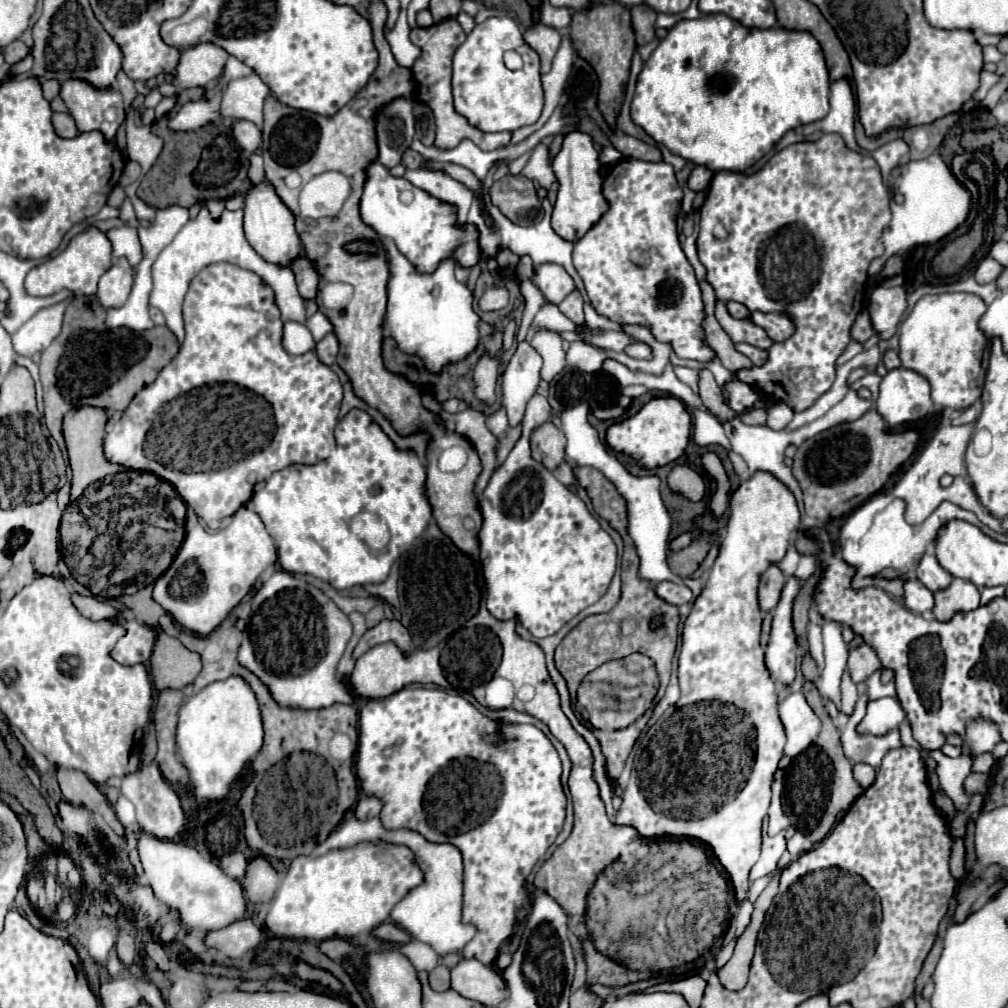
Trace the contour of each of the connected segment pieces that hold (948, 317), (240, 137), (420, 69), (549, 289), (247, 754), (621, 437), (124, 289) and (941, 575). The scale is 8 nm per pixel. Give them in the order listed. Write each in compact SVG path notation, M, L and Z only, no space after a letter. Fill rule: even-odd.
M972 293L924 295L902 321L898 357L904 369L912 369L932 385L932 401L940 409L964 411L982 397L990 357L990 343L978 329L986 305Z
M234 121L232 131L234 131L234 139L238 141L238 145L248 153L254 153L262 143L262 133L254 123Z
M446 19L444 23L436 23L436 25L426 27L426 29L422 29L422 27L412 29L412 43L416 43L422 49L422 55L416 59L416 63L412 67L414 79L418 83L416 97L418 97L418 101L424 101L434 111L434 117L436 117L436 141L434 141L434 147L452 149L462 139L470 139L480 149L494 151L494 149L506 147L510 143L512 133L484 133L484 131L472 127L464 115L456 113L454 103L452 103L452 87L450 87L452 55L458 49L458 45L464 43L464 39L466 39L466 33L462 31L462 27L458 25L456 19Z
M545 263L534 268L531 281L542 289L545 299L556 305L576 289L574 280L566 270L552 263Z
M238 675L214 681L180 705L174 735L176 757L188 771L190 791L196 803L216 805L228 797L232 783L262 749L264 727L258 699Z
M658 397L646 403L634 417L622 423L614 423L606 433L606 441L612 449L634 457L640 465L644 465L642 469L656 469L676 461L686 451L690 441L690 425L692 417L684 403L672 397ZM650 461L654 463L650 465Z
M122 257L100 277L96 299L104 309L122 307L130 295L132 281L134 281L134 271L130 263Z
M926 553L922 557L922 561L920 561L918 569L916 569L916 575L932 593L946 589L952 583L952 575L948 571L944 571L940 567L940 563L936 561L936 557L930 555L930 553Z

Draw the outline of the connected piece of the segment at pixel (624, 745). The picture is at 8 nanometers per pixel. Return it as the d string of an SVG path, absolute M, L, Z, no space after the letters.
M638 719L636 723L622 727L622 729L614 729L614 731L596 731L600 743L602 743L602 753L606 757L606 771L610 779L618 779L622 773L622 767L626 763L626 757L632 751L634 741L638 739L640 731L644 727L644 721Z

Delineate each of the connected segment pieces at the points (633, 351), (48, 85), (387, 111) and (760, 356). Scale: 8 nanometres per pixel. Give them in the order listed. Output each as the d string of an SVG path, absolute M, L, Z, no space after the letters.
M630 343L624 347L624 353L636 359L650 359L650 349L644 343Z
M36 77L36 79L40 81L40 85L42 85L42 93L44 93L44 97L46 97L48 101L54 99L54 97L58 97L60 85L58 85L56 79L44 79L44 77Z
M398 97L388 103L376 121L376 137L378 137L378 163L386 169L392 169L400 163L402 153L414 141L414 117L412 103Z
M738 343L738 351L744 353L756 367L764 365L766 359L768 359L768 351L758 349L758 347L754 347L754 345L748 345L748 343Z

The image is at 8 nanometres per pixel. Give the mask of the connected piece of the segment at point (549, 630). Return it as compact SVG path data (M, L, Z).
M536 393L528 401L520 441L510 451L508 459L496 469L480 501L480 511L484 515L484 523L480 529L480 563L488 587L486 607L496 619L510 619L518 615L520 623L534 637L548 637L556 633L582 609L596 603L606 593L616 571L618 559L618 551L612 537L590 515L584 501L572 491L568 491L542 463L530 457L528 435L540 423L546 423L550 417L552 409L548 399Z

